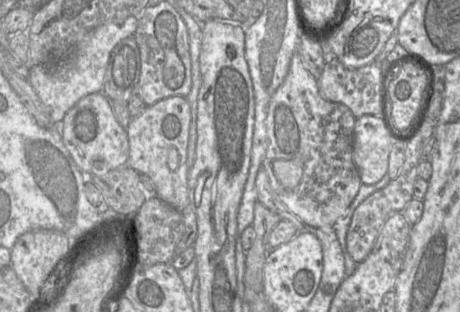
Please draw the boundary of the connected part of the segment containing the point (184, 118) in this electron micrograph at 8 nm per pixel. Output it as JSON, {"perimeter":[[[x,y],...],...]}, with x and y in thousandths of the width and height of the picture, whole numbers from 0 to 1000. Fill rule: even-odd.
{"perimeter":[[[374,308],[317,343],[309,365],[287,378],[274,413],[280,449],[276,529],[324,574],[333,619],[389,679],[413,654],[407,474],[415,388],[415,340],[407,314]],[[372,474],[380,474],[389,490],[389,535],[383,548],[372,548],[365,532],[365,490]]]}

